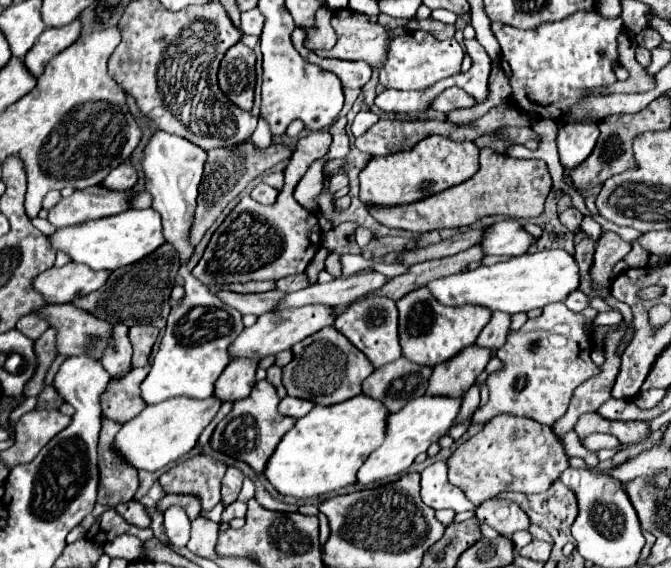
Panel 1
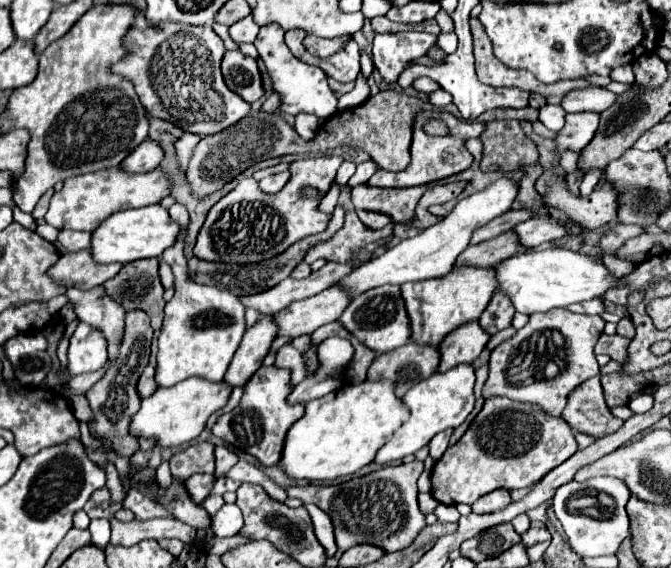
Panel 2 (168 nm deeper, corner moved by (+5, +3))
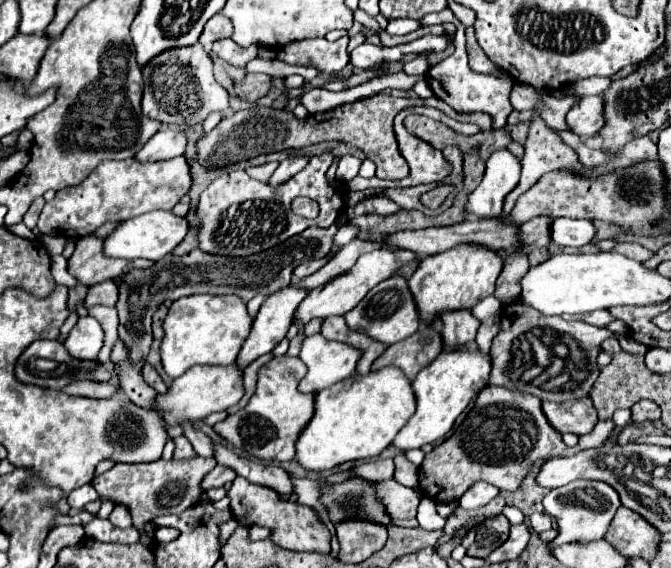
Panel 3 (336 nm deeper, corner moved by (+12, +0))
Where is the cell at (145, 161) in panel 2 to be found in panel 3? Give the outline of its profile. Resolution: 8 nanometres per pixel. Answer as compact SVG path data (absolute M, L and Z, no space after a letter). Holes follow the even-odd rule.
M158 131L136 155L138 161L164 161L182 155L186 149L186 135L182 131Z

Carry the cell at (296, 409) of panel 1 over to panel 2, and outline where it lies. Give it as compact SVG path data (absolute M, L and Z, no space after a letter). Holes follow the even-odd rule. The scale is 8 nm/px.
M331 336L319 344L317 354L323 368L319 374L305 378L293 388L293 392L287 396L289 404L307 404L309 400L321 398L343 386L343 370L353 356L351 342Z

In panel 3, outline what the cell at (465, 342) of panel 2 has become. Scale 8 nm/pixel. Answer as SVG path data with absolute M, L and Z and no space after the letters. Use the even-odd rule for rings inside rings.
M456 309L442 313L442 339L446 345L456 349L458 345L464 345L476 337L476 331L480 327L480 321L472 315L470 309Z

